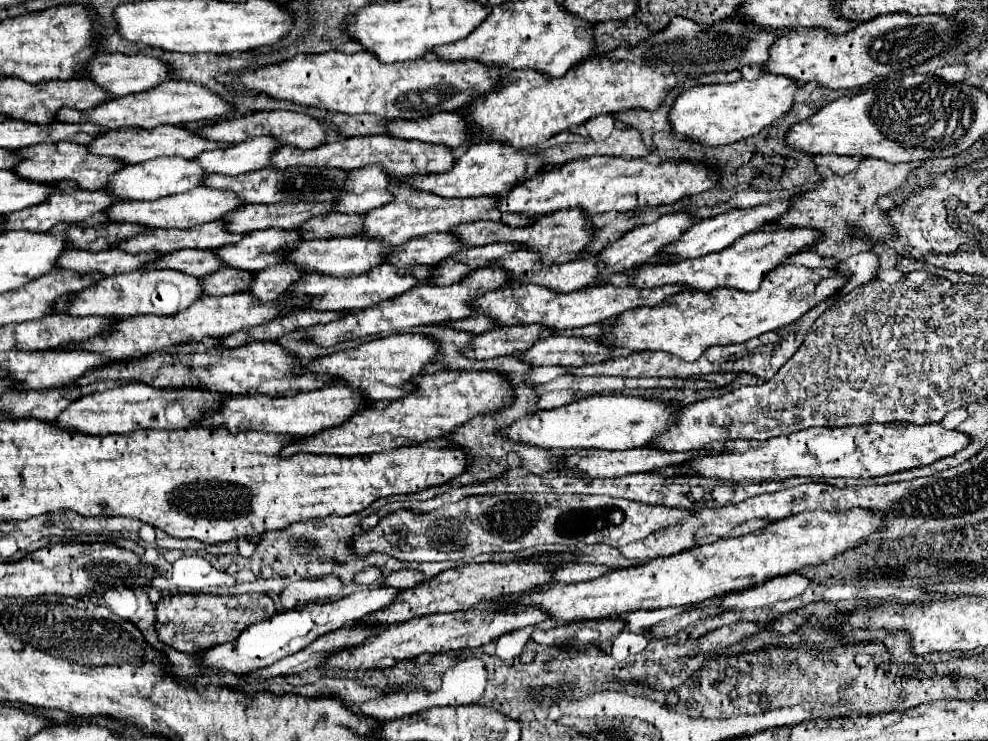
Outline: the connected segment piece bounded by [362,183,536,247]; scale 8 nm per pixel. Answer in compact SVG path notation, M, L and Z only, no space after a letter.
M392 183L392 193L396 199L384 207L378 207L374 211L366 213L364 221L364 233L366 237L376 237L388 245L402 245L404 241L424 237L428 233L442 233L450 231L456 225L472 223L472 221L502 221L512 227L524 227L536 221L534 217L524 217L518 213L500 213L496 211L496 201L500 197L468 197L468 199L446 199L446 197L436 197L434 193L416 193L416 189L408 189L408 185L396 185Z

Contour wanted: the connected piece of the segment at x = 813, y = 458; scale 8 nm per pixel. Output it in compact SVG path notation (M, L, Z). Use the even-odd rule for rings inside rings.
M942 423L928 425L850 425L850 427L810 427L792 435L768 441L728 441L722 453L704 455L690 461L692 473L716 479L772 481L786 477L878 477L896 471L930 465L954 455L968 445L968 435L946 429Z

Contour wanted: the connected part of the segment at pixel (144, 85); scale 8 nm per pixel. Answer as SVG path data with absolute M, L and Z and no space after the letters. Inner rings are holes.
M98 53L88 65L84 75L96 81L100 87L104 87L108 93L112 93L112 97L124 97L132 93L144 93L148 89L154 89L162 81L170 79L170 65L166 61L158 61L156 57L148 57L148 55Z

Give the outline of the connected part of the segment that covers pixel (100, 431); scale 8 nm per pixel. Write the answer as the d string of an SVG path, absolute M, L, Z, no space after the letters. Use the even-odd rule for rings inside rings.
M128 383L122 387L96 391L76 399L68 409L56 419L58 425L88 435L110 435L110 433L132 433L138 429L188 429L196 425L196 417L212 405L220 405L220 397L230 397L230 393L216 393L196 387L152 387L146 383Z

